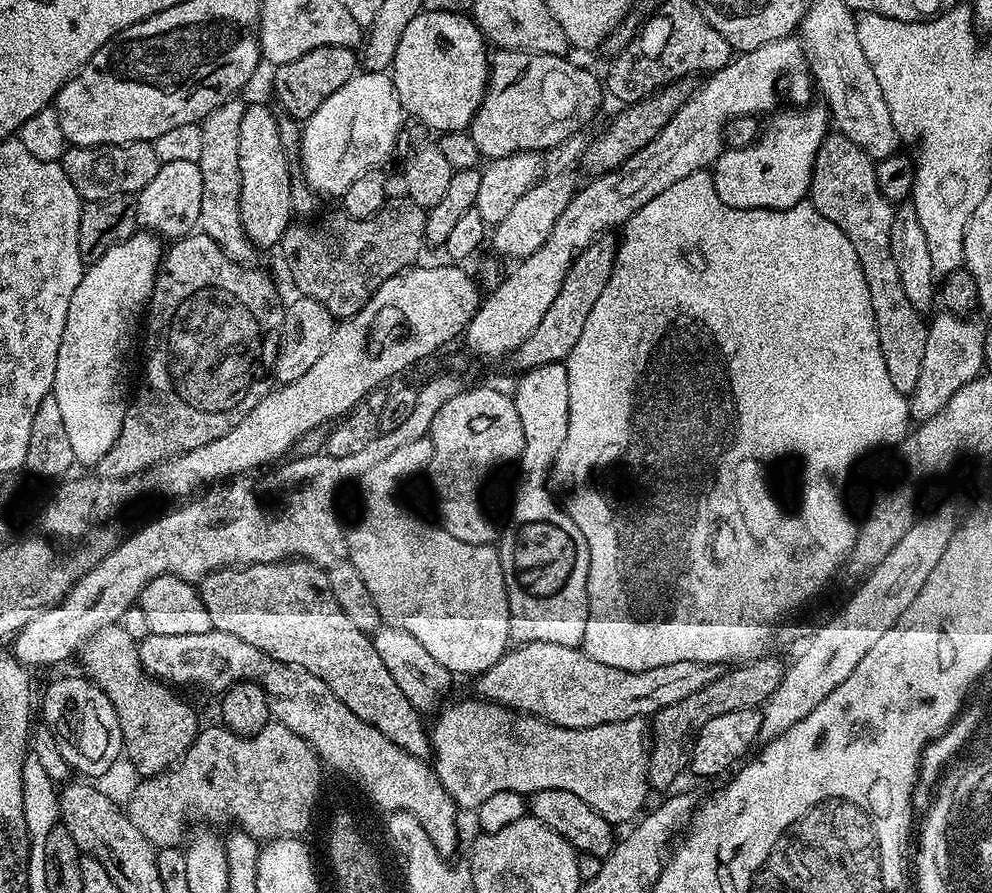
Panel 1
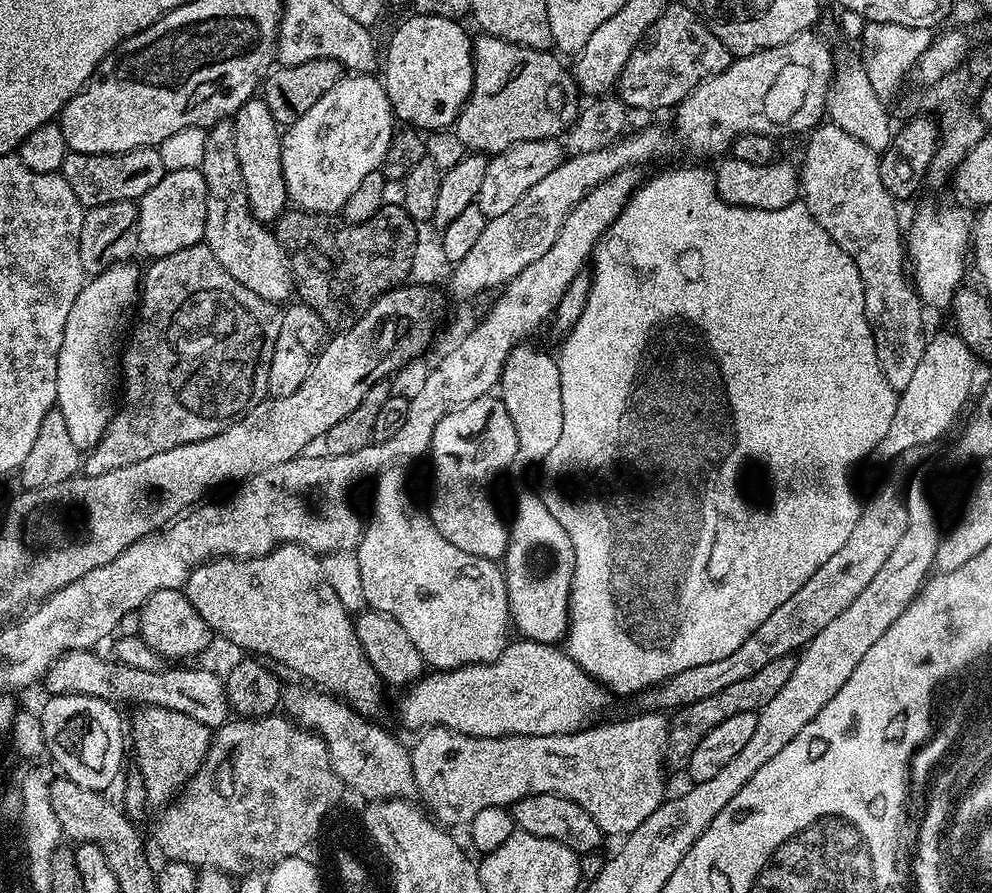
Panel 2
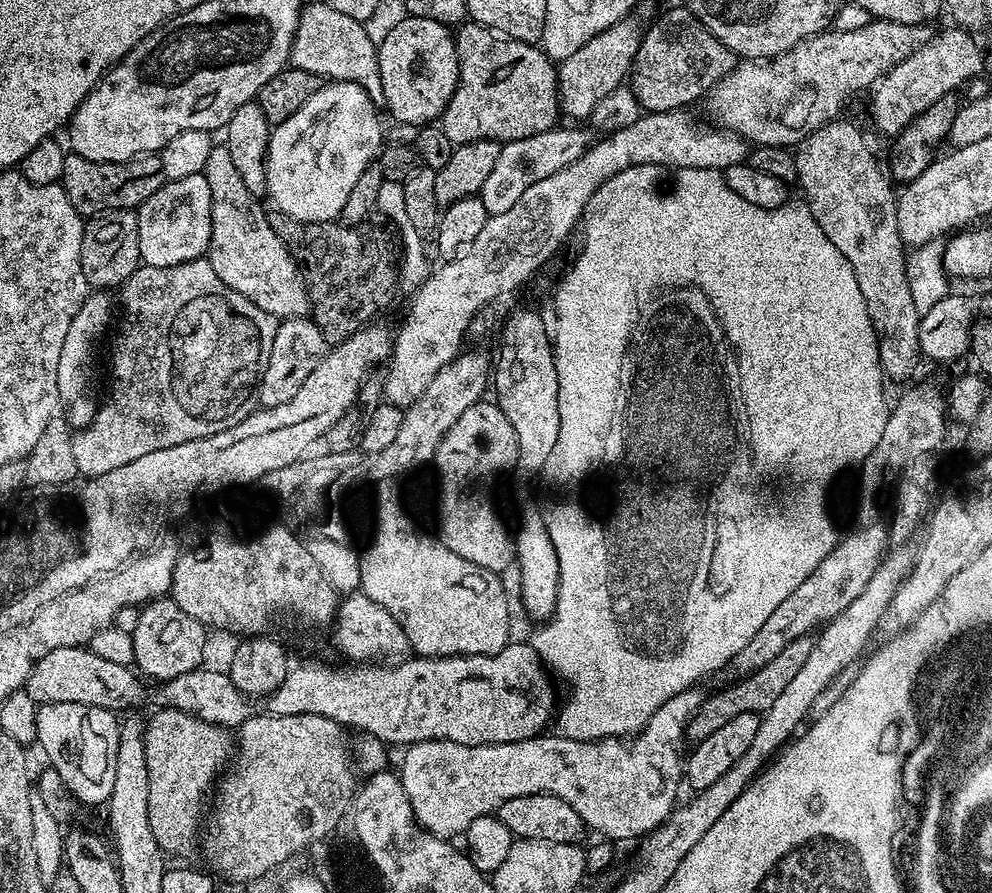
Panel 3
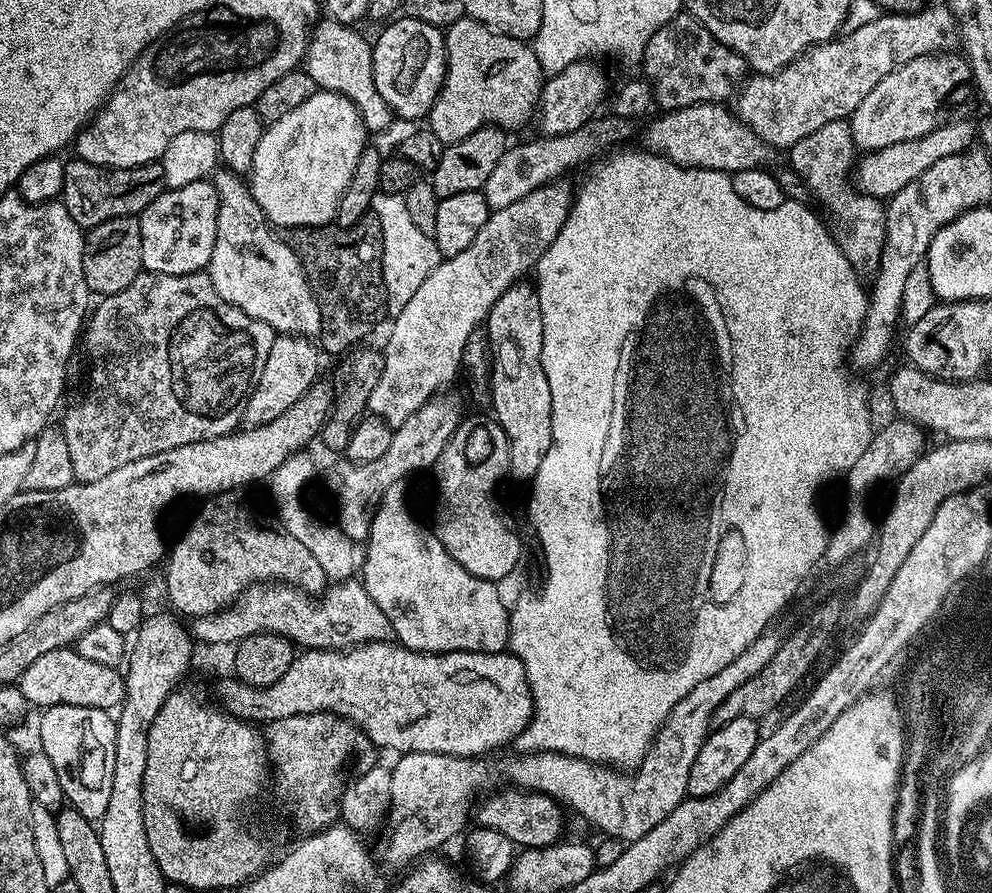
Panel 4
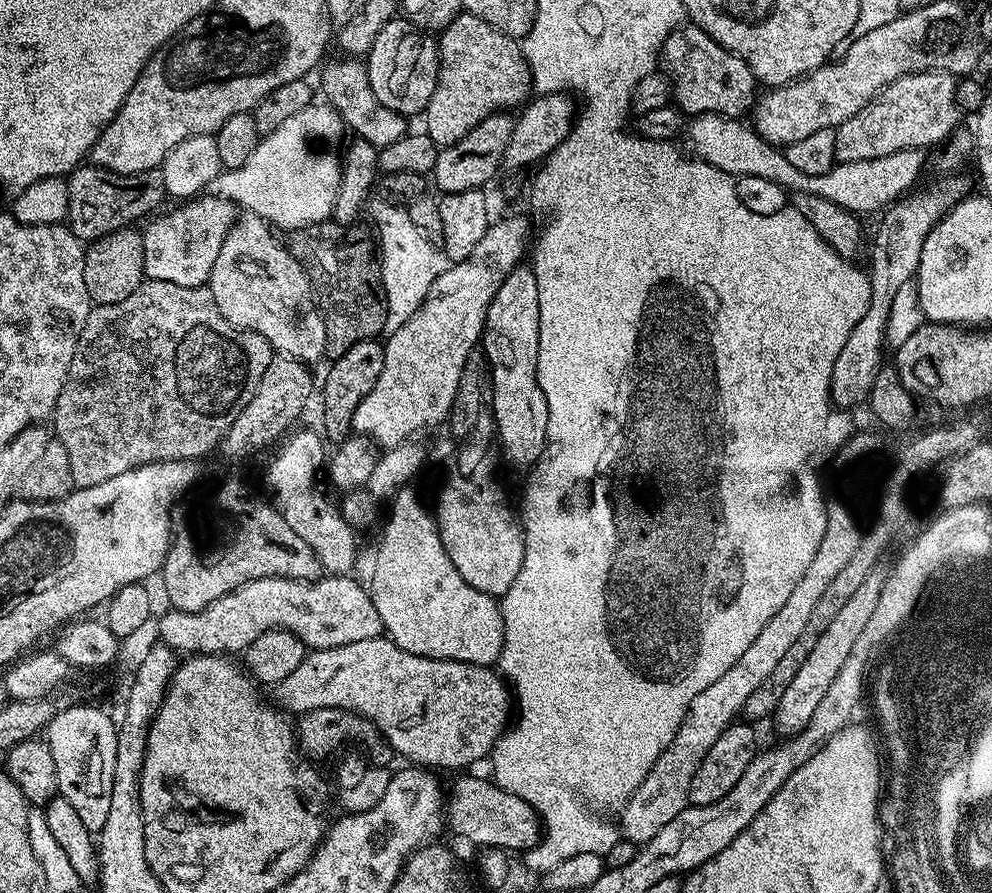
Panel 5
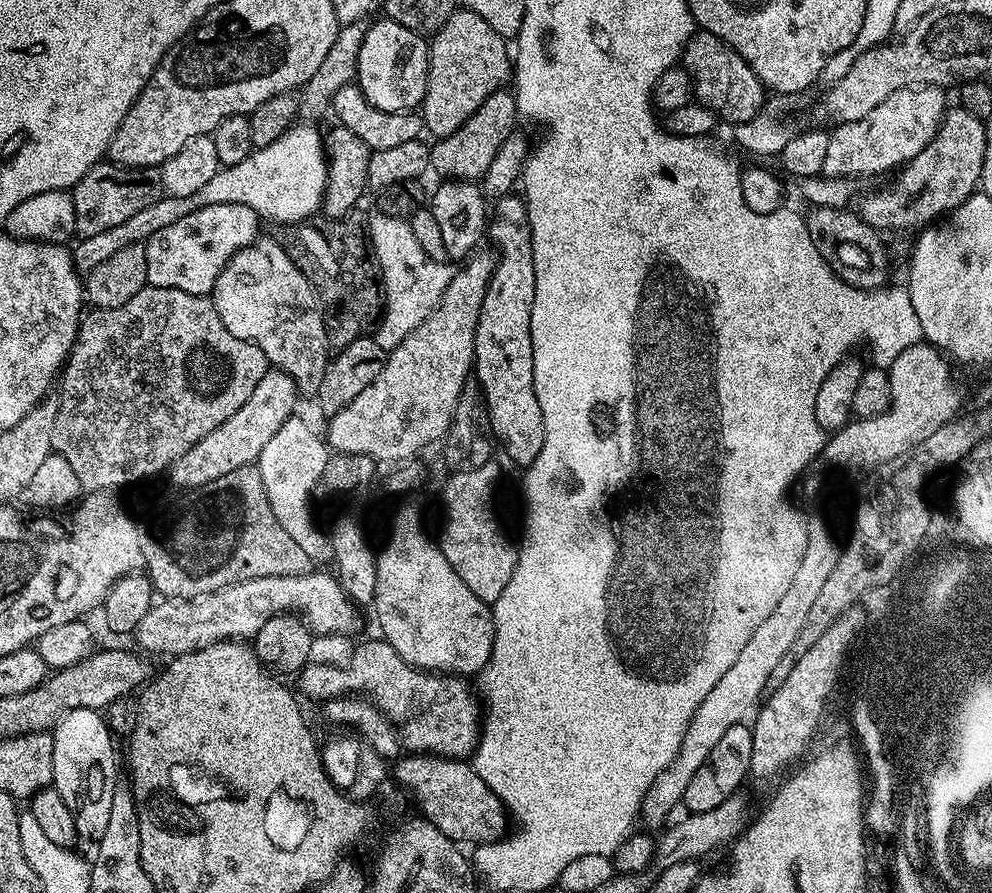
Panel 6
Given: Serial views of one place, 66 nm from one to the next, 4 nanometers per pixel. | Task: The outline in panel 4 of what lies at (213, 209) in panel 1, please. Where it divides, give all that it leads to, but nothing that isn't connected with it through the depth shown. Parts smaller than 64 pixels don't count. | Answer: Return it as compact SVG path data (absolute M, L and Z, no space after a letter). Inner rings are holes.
M221 167L211 177L211 182L218 190L218 234L214 238L214 254L210 254L206 271L208 277L214 282L214 290L222 294L227 304L250 314L250 318L258 318L266 322L277 334L305 338L319 337L318 302L312 292L312 287L308 284L307 274L304 273L300 260L294 254L291 243L287 239L279 240L276 237L277 229L269 223L267 214L255 201L243 175Z

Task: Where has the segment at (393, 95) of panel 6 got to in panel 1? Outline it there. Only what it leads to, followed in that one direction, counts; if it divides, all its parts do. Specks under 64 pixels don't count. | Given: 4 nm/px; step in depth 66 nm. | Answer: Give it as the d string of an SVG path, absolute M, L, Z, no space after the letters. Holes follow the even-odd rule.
M420 11L399 39L390 75L398 100L411 119L420 120L436 134L462 132L471 125L484 100L490 48L471 15Z

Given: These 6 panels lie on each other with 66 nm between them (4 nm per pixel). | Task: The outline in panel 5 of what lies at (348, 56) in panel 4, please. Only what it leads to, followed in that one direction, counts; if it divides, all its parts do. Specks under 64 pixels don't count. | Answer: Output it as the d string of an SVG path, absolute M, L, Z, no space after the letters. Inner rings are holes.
M340 58L324 72L324 92L327 103L340 113L347 131L355 134L359 139L370 142L378 150L390 146L390 142L398 142L409 131L409 121L399 112L390 110L378 102L374 90L370 86L368 66L360 58Z

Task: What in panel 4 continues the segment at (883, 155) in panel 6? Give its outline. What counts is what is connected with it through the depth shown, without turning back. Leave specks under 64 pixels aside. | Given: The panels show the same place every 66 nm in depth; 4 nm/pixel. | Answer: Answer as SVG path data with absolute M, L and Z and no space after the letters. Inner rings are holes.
M947 52L919 56L882 78L866 94L849 119L848 125L857 149L864 152L878 150L897 142L917 139L933 131L940 120L938 112L945 107L950 92L965 83L970 74L967 61L960 60L956 65L952 55Z

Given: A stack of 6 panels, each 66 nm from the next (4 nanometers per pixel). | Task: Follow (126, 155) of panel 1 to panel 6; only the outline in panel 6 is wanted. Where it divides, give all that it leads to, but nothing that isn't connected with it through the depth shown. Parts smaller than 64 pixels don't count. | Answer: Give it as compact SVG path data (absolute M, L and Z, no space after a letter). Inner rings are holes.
M111 162L94 165L70 191L74 202L75 235L80 238L121 225L138 210L153 205L164 195L159 167L125 168Z

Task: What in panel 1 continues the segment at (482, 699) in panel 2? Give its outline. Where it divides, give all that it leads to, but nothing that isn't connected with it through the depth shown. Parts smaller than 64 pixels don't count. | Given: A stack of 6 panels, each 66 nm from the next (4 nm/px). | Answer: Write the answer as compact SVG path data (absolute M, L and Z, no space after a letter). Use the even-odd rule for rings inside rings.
M554 642L520 644L504 653L490 670L475 677L481 697L513 712L527 712L563 728L589 728L630 718L650 718L650 694L654 690L654 670L627 672L594 662L579 647Z

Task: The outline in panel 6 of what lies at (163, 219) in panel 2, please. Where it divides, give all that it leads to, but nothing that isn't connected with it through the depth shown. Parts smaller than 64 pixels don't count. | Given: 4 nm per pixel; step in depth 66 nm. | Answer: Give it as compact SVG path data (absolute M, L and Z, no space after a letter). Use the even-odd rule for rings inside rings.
M246 205L206 206L158 230L144 244L148 284L154 288L186 290L186 294L208 296L218 282L218 274L238 250L258 239L262 220Z

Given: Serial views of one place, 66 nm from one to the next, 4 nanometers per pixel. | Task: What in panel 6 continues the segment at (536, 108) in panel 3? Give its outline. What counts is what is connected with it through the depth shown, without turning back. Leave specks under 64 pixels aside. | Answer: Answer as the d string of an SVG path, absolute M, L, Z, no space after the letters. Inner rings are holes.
M470 9L453 12L431 37L428 49L428 85L422 105L422 124L427 135L429 132L432 138L439 138L454 134L490 94L501 91L513 76L509 41L486 26Z

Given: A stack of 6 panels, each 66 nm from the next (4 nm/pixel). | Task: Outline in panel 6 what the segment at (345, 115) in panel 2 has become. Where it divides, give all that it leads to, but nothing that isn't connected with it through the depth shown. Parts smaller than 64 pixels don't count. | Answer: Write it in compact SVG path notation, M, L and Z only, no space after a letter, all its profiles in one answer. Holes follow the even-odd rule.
M308 122L294 124L269 146L255 149L242 162L235 163L232 167L221 167L209 182L189 197L174 198L163 195L158 202L138 210L121 225L79 239L71 251L77 271L87 274L123 246L146 242L158 230L165 229L171 223L210 205L250 206L257 216L265 221L272 220L274 224L297 224L311 219L323 205L325 184L328 181L324 140L321 132L319 134L315 128L315 125Z

